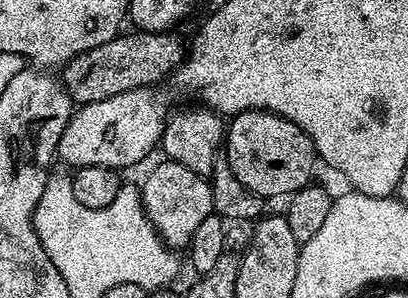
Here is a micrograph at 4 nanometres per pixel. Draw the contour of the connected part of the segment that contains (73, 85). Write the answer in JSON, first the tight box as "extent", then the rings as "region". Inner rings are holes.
{"extent":[63,31,187,106],"region":[[[140,31],[122,32],[120,35],[103,43],[99,47],[91,47],[91,51],[83,51],[78,57],[73,57],[63,69],[63,89],[78,106],[87,103],[99,103],[103,99],[111,99],[111,95],[123,95],[123,91],[135,91],[157,87],[164,77],[172,78],[177,68],[183,64],[187,56],[187,41],[177,34],[177,31],[163,33],[143,33]]]}

